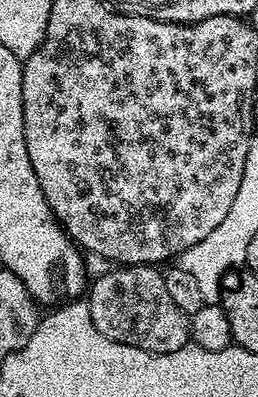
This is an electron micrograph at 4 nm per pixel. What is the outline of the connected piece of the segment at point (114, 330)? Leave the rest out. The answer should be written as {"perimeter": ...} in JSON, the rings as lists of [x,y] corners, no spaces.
{"perimeter":[[[121,265],[112,267],[109,273],[91,282],[86,293],[90,307],[90,319],[106,339],[114,339],[118,343],[126,343],[130,347],[138,347],[147,353],[169,353],[185,348],[190,341],[190,317],[182,311],[182,307],[170,299],[166,292],[164,274],[159,268],[151,265]]]}

